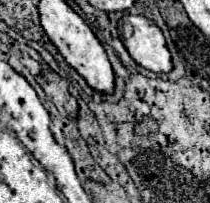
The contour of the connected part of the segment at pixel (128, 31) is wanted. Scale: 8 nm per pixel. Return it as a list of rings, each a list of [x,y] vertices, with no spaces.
[[[124,16],[118,32],[136,64],[154,74],[168,74],[172,70],[172,56],[166,48],[164,34],[152,20],[144,16]]]

